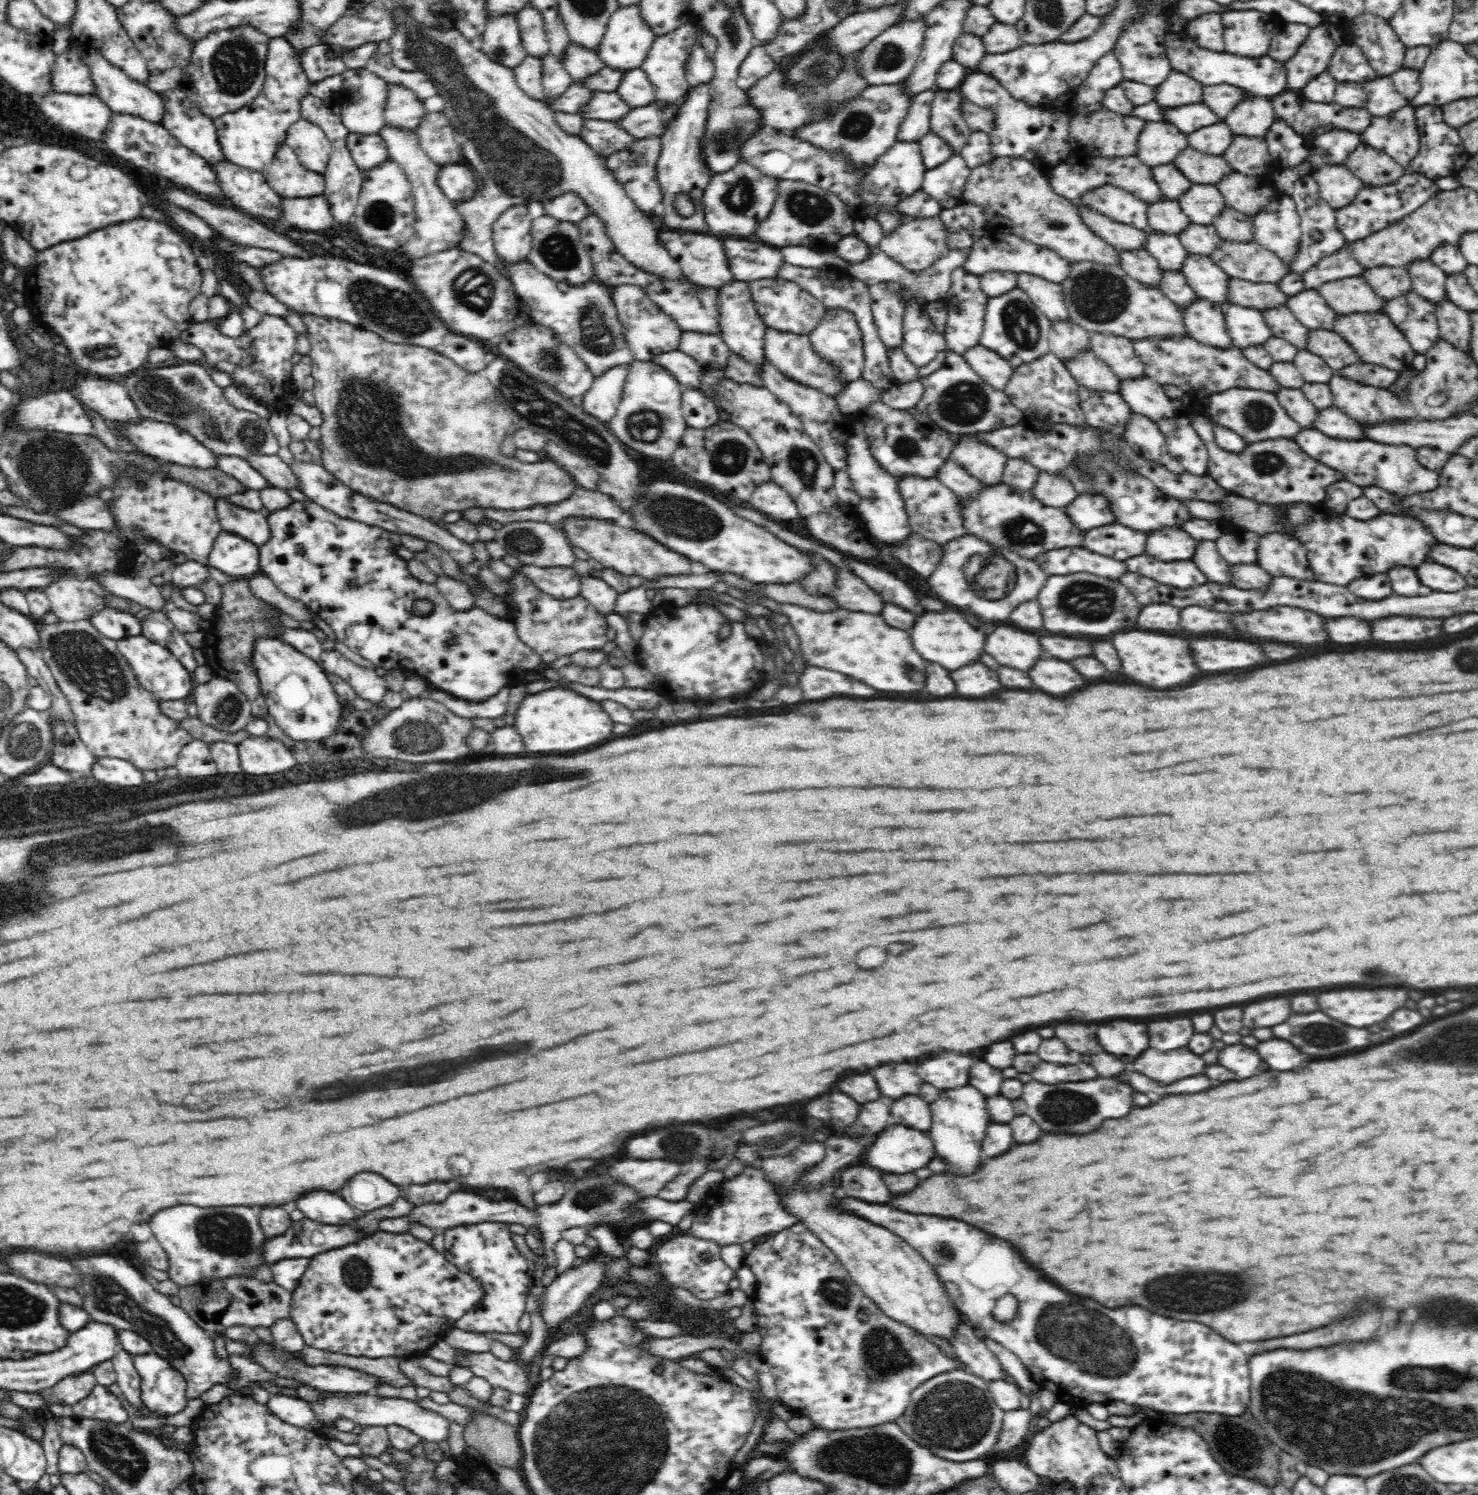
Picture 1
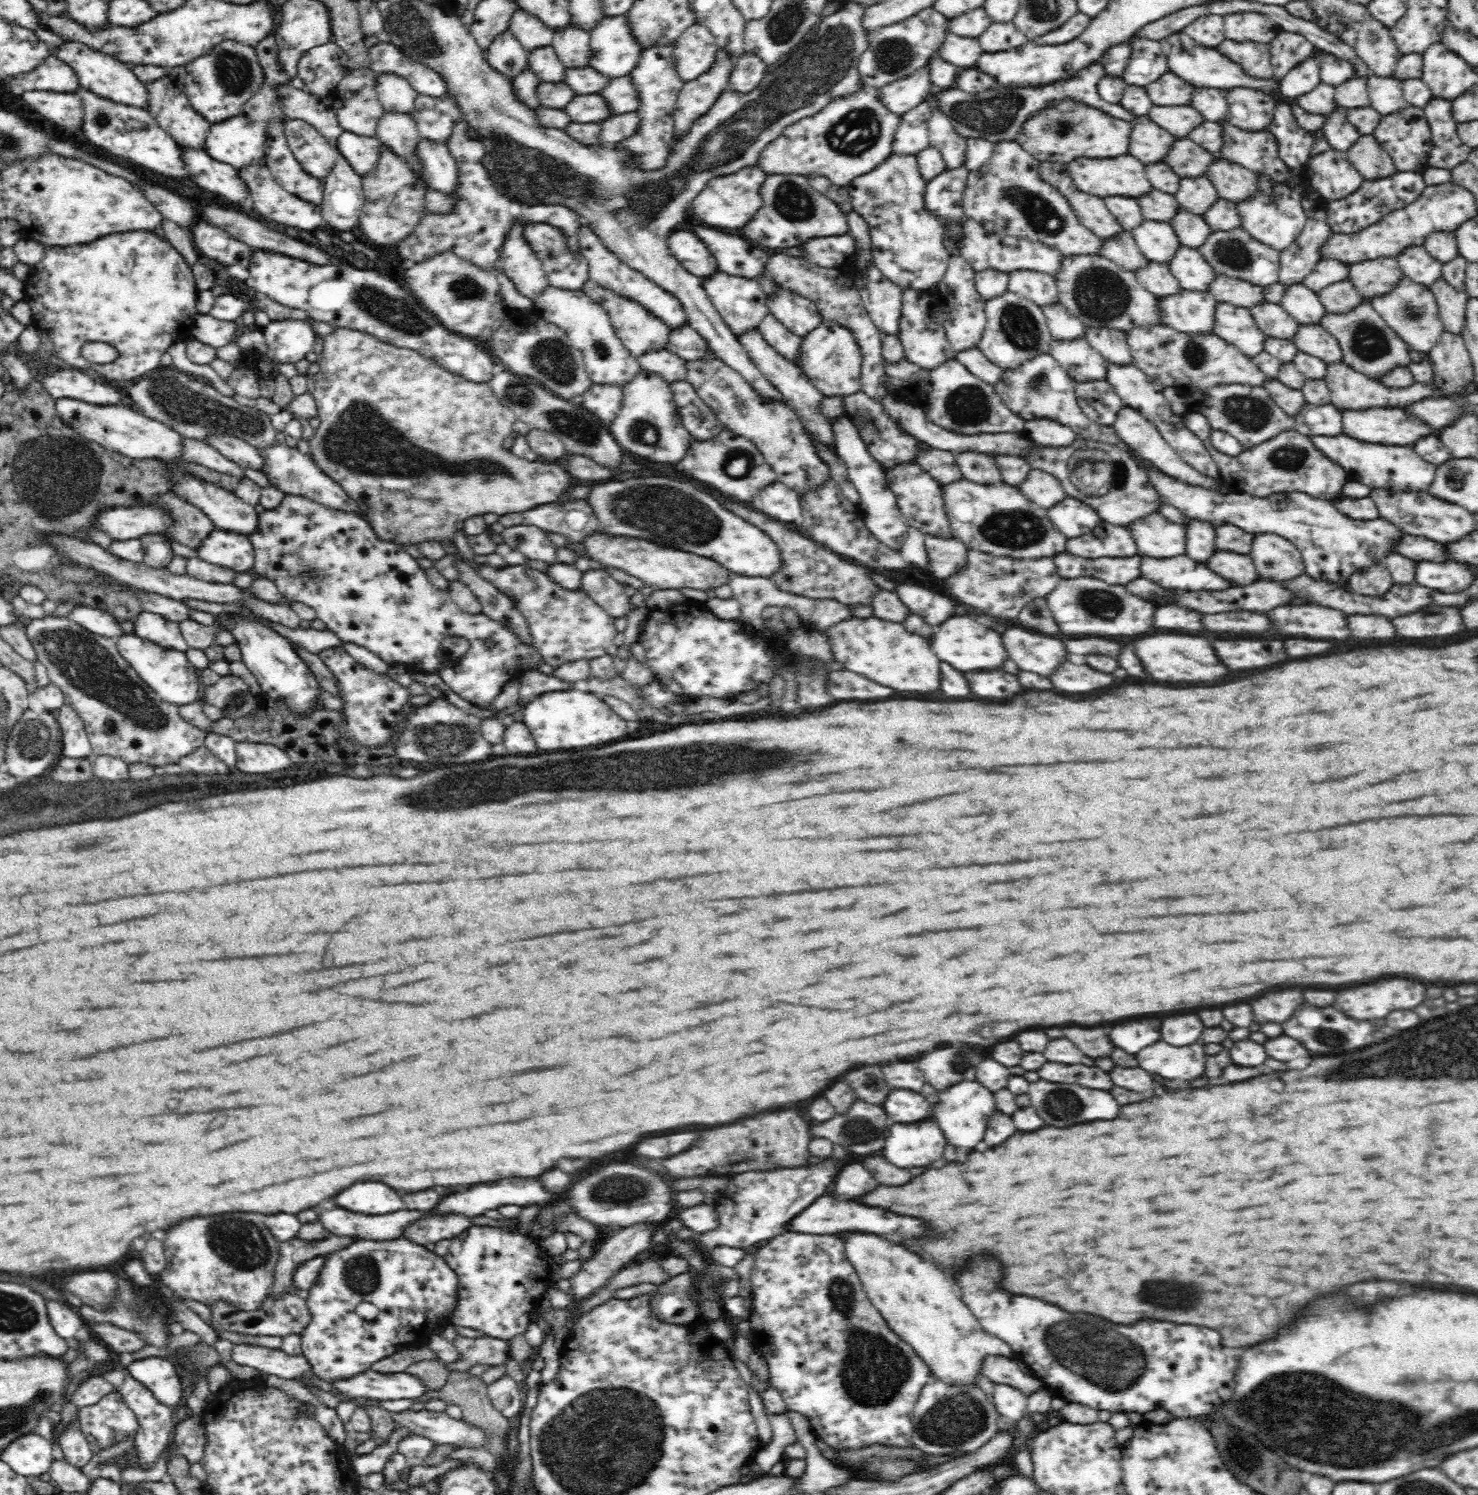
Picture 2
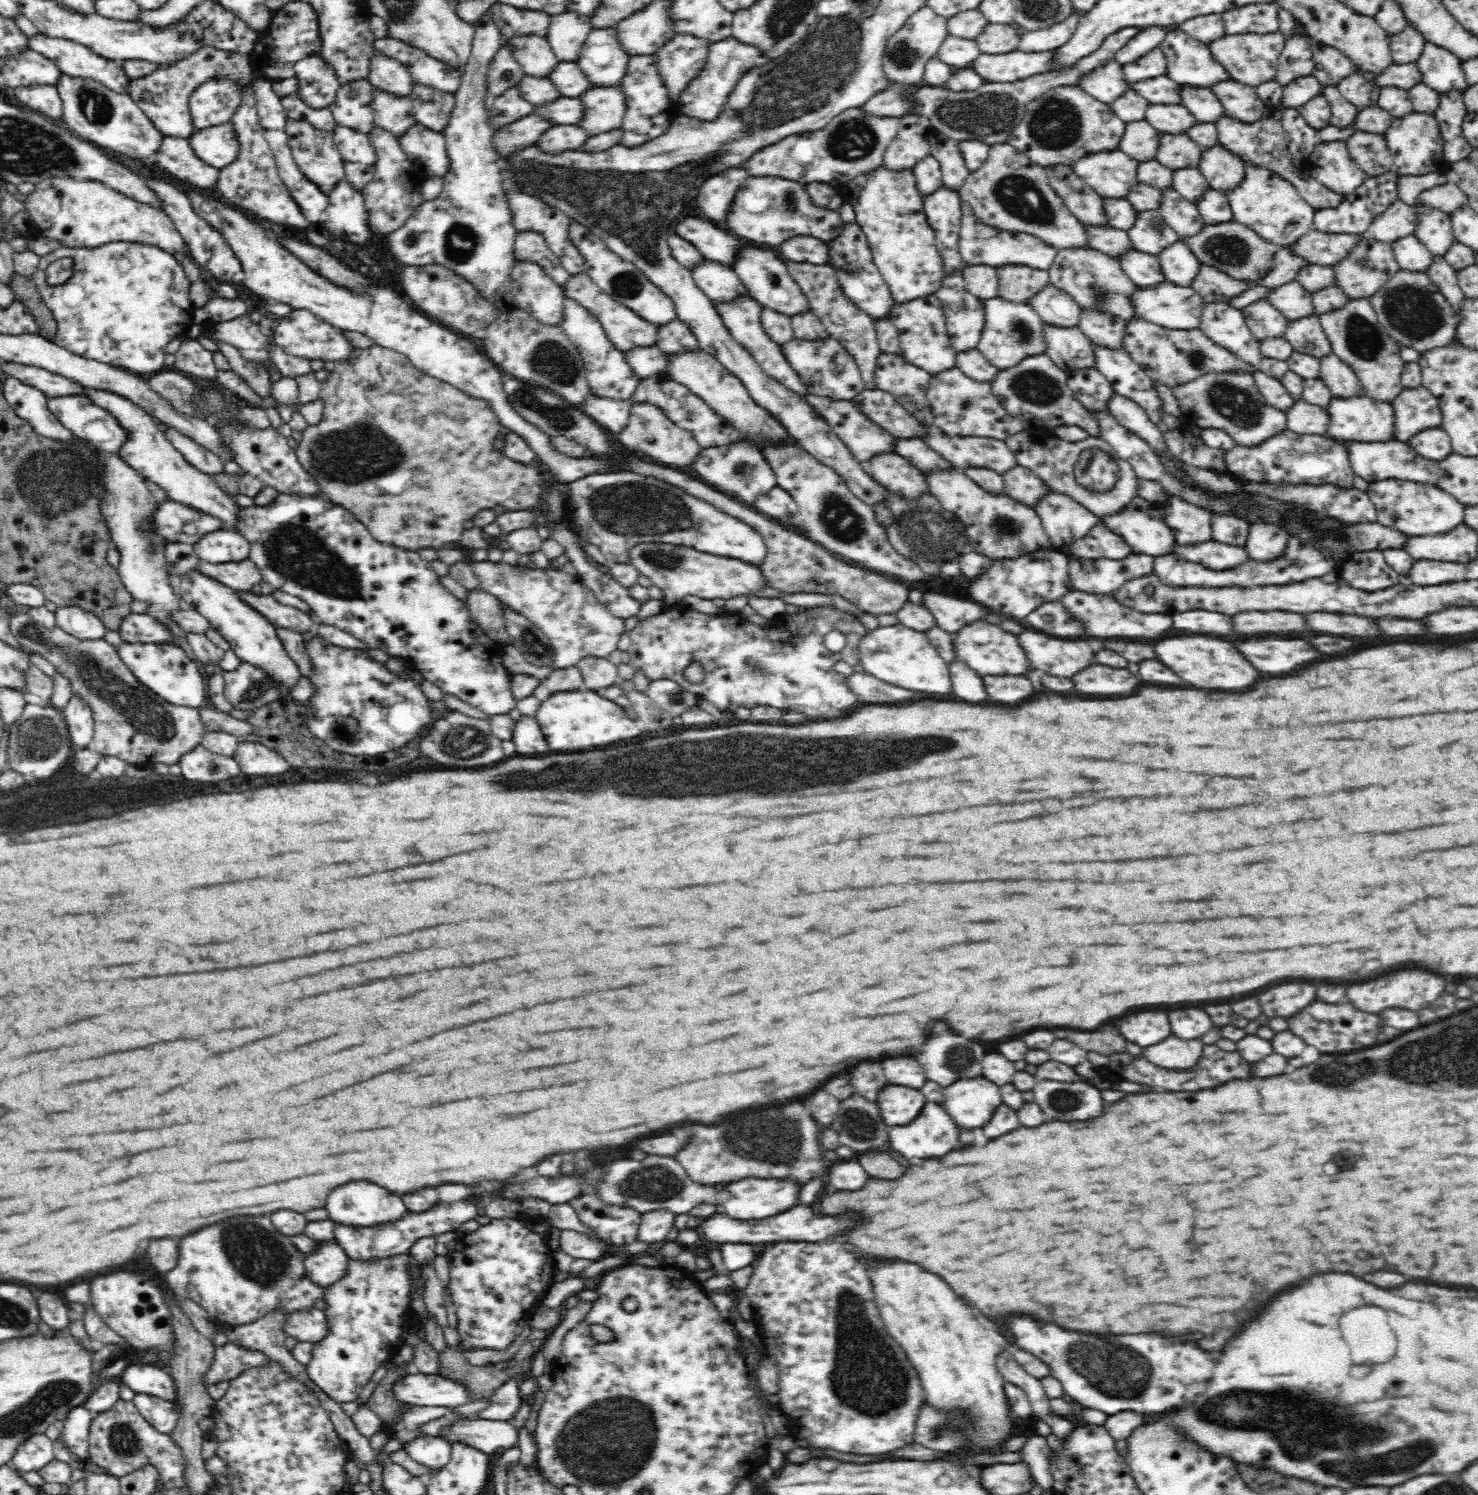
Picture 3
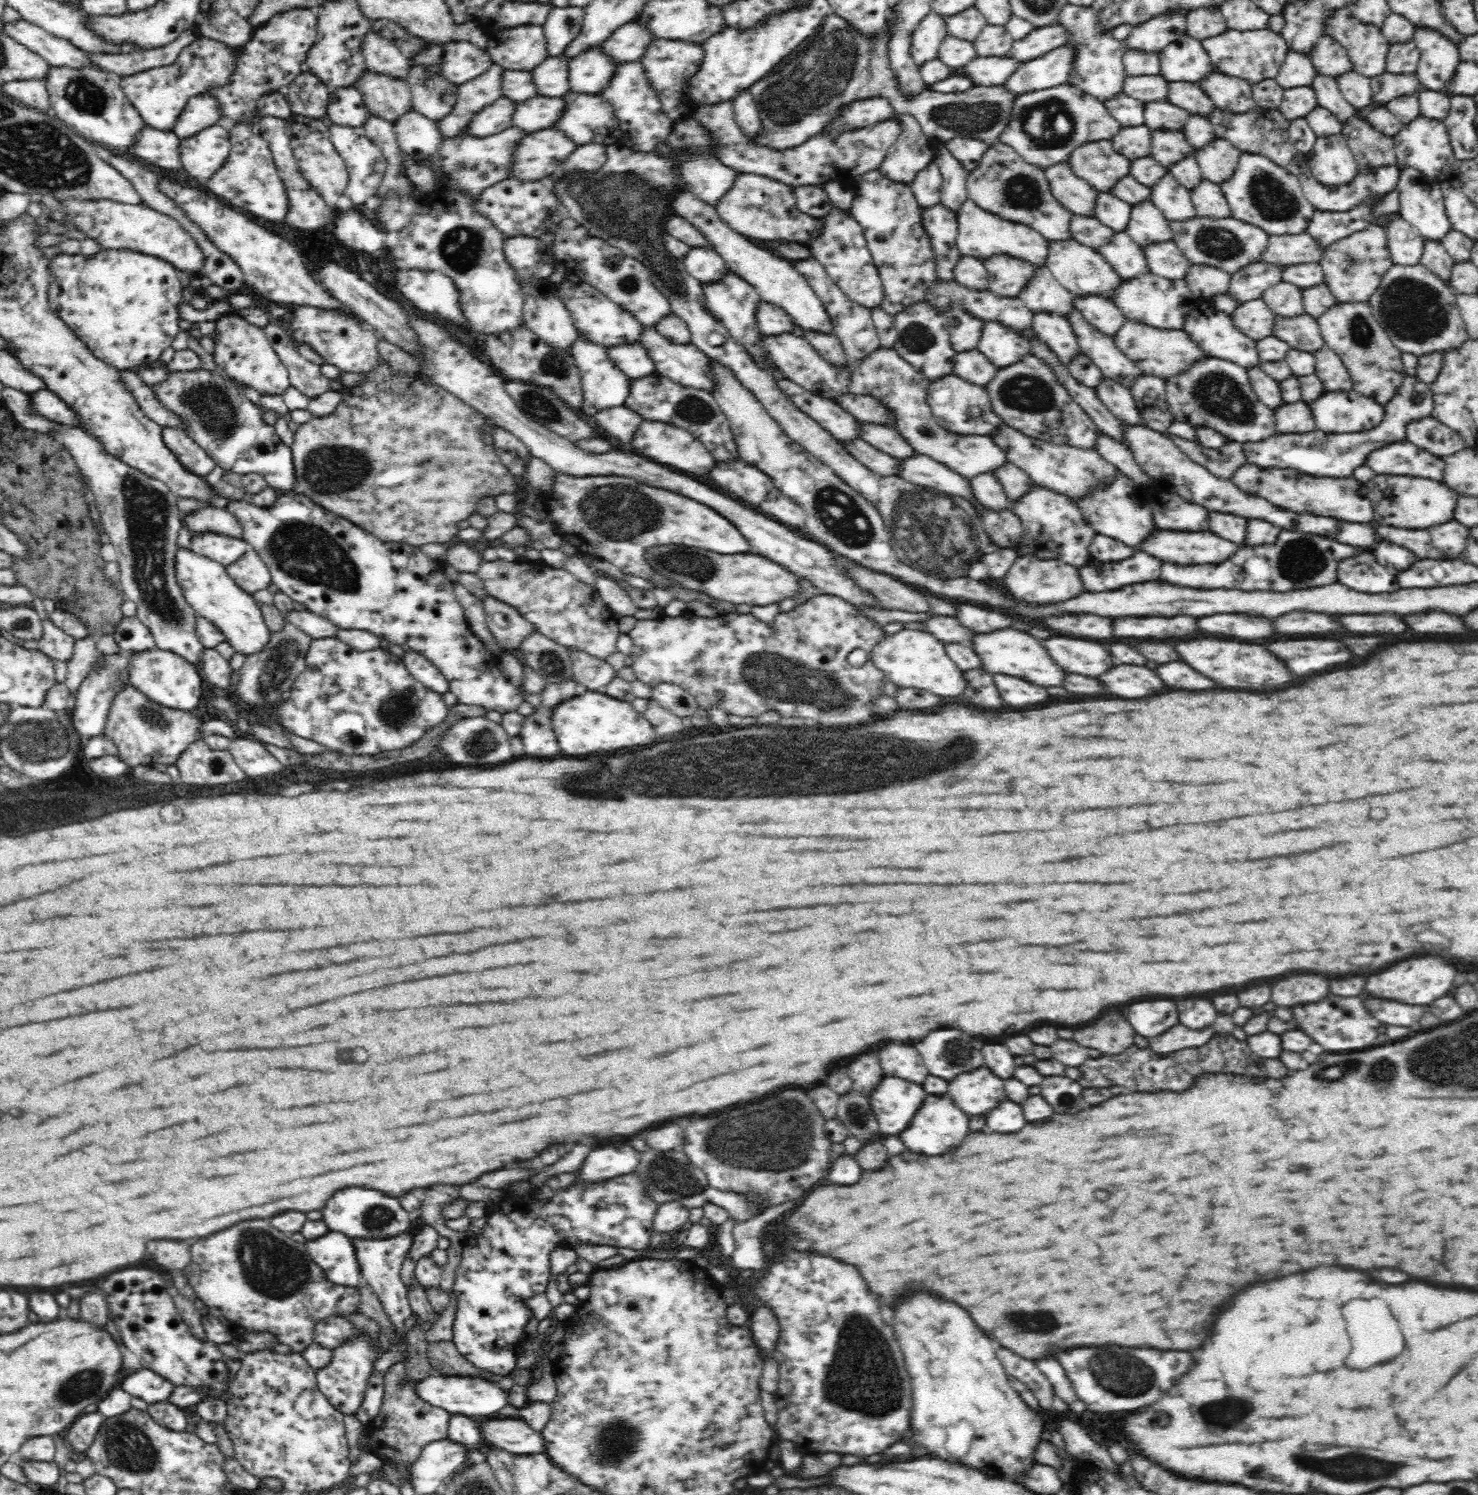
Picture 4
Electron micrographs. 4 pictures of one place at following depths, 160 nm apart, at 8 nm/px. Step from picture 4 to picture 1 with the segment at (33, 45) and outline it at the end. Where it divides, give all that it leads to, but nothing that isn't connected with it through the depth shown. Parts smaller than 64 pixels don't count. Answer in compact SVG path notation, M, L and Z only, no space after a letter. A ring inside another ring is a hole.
M90 51L90 62L94 62L94 74L92 80L96 83L96 95L102 99L115 113L125 114L132 118L141 118L151 122L151 124L162 125L164 114L166 114L166 105L164 99L157 92L148 88L147 85L138 84L131 80L123 70L115 68L109 62L104 62L103 58L98 58L98 54Z

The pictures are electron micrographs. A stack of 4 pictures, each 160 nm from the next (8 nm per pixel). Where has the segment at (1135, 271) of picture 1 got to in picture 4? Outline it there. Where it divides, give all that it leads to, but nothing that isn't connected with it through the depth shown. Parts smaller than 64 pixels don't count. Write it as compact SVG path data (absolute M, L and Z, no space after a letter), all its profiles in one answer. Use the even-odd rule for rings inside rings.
M1073 214L1072 218L1071 234L1074 241L1094 249L1102 248L1102 246L1113 242L1115 231L1101 224L1095 216L1076 216Z

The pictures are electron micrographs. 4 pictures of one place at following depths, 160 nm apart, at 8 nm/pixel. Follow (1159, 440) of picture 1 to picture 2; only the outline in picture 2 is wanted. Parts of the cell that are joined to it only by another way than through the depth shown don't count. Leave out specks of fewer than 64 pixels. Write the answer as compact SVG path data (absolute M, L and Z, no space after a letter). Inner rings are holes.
M1125 405L1116 418L1113 427L1116 429L1119 438L1133 451L1138 453L1143 459L1149 461L1154 467L1157 467L1162 473L1175 478L1178 482L1186 484L1211 488L1218 483L1222 483L1219 478L1206 478L1194 468L1184 462L1175 452L1172 447L1166 443L1166 440L1160 434L1160 431L1150 422L1143 414L1137 410Z

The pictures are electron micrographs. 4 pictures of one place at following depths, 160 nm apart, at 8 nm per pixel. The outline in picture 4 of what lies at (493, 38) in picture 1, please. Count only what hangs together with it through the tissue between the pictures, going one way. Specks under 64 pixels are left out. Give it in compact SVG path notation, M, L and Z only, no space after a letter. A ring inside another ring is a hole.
M492 61L488 70L457 87L458 100L448 116L436 122L444 138L458 136L472 116L503 97L502 76L506 69Z

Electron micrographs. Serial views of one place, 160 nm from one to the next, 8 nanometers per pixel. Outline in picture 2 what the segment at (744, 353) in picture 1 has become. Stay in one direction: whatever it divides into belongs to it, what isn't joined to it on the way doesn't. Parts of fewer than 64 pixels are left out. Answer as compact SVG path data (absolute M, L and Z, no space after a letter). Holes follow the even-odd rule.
M719 270L712 278L702 280L702 285L705 286L706 295L716 313L719 314L735 337L752 332L752 330L759 330L762 320L769 314L768 307L766 307L767 292L762 289L756 279L729 275Z

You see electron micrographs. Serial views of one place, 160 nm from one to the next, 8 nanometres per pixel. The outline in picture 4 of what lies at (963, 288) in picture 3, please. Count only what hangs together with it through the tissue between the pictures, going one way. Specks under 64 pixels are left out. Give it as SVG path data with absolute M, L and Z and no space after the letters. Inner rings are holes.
M957 304L942 311L949 324L949 335L956 352L977 348L985 325L984 319L968 313Z

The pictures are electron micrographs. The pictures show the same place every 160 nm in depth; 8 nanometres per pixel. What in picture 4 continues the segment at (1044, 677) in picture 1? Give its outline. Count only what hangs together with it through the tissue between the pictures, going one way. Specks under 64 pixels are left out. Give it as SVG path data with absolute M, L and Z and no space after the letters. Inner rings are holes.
M1114 666L1110 670L1106 670L1104 674L1100 674L1096 678L1100 682L1100 686L1104 688L1104 692L1120 696L1120 698L1142 698L1146 694L1156 694L1158 690L1162 690L1162 682L1156 680L1156 674L1144 666Z

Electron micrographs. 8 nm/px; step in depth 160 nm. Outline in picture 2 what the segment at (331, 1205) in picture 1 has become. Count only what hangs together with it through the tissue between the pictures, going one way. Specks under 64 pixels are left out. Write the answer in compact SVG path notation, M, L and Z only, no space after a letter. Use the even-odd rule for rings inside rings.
M340 1206L326 1208L318 1214L318 1222L324 1224L332 1234L356 1235L364 1238L398 1238L402 1229L416 1217L425 1215L420 1210L400 1210L384 1215L358 1214Z

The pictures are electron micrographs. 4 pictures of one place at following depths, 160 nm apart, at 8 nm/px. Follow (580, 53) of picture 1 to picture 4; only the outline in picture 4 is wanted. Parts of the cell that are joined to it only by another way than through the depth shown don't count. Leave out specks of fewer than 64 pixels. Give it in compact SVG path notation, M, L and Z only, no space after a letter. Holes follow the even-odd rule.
M552 6L542 26L550 57L562 57L562 54L568 50L568 46L582 30L584 16L583 7Z

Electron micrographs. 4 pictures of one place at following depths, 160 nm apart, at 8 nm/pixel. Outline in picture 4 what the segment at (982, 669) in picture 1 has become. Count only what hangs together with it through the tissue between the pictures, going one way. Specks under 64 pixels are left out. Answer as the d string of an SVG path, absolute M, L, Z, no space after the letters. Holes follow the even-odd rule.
M994 676L994 684L998 688L999 696L1004 704L1010 706L1028 706L1028 704L1042 704L1048 700L1048 694L1044 692L1044 688L1014 678L1014 676Z

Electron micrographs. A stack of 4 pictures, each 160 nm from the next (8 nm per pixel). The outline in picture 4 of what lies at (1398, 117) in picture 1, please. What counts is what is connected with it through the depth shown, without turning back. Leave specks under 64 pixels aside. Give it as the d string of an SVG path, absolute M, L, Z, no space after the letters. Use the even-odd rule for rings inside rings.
M1417 116L1396 134L1393 134L1396 169L1410 168L1422 173L1426 177L1434 177L1438 181L1444 181L1450 174L1454 159L1453 150L1449 143L1449 136L1446 125L1441 120L1431 119L1425 116Z

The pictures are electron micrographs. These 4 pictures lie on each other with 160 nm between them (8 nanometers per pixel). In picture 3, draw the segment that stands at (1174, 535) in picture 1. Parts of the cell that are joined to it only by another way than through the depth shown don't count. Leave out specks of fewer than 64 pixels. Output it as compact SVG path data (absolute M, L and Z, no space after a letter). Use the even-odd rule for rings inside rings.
M1136 496L1126 510L1118 512L1116 516L1104 516L1101 520L1106 520L1106 526L1114 532L1122 534L1136 554L1170 554L1176 546L1174 532L1162 518L1152 518L1152 512L1155 512L1155 508Z

